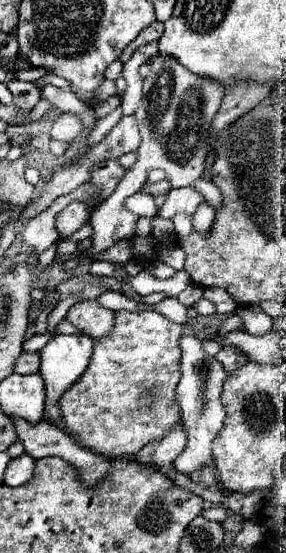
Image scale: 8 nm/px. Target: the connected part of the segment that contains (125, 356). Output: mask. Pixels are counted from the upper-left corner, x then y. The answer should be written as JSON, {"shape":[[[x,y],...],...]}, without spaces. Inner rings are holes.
{"shape":[[[117,312],[117,322],[111,336],[95,342],[91,366],[85,370],[83,378],[79,378],[79,382],[75,382],[75,386],[71,386],[71,390],[67,390],[61,398],[67,432],[77,436],[77,440],[85,448],[105,458],[123,458],[137,454],[147,442],[163,438],[181,420],[179,402],[175,400],[175,388],[179,384],[179,338],[183,336],[183,332],[185,328],[181,324],[169,322],[155,312]],[[149,390],[157,390],[157,394],[151,394],[151,400],[147,400],[145,396]]]}

